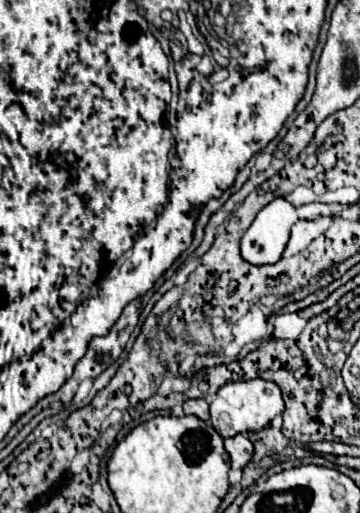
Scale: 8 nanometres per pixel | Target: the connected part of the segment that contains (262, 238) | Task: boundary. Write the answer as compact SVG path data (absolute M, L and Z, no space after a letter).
M276 198L272 200L270 204L266 204L258 216L254 218L254 222L250 224L250 228L244 232L242 236L242 242L240 242L240 248L242 248L242 258L250 264L274 264L280 260L284 248L286 248L286 242L290 238L290 226L296 222L296 220L302 220L302 218L318 218L318 216L332 216L336 212L342 210L342 204L304 204L304 206L292 206L288 204L284 198Z

